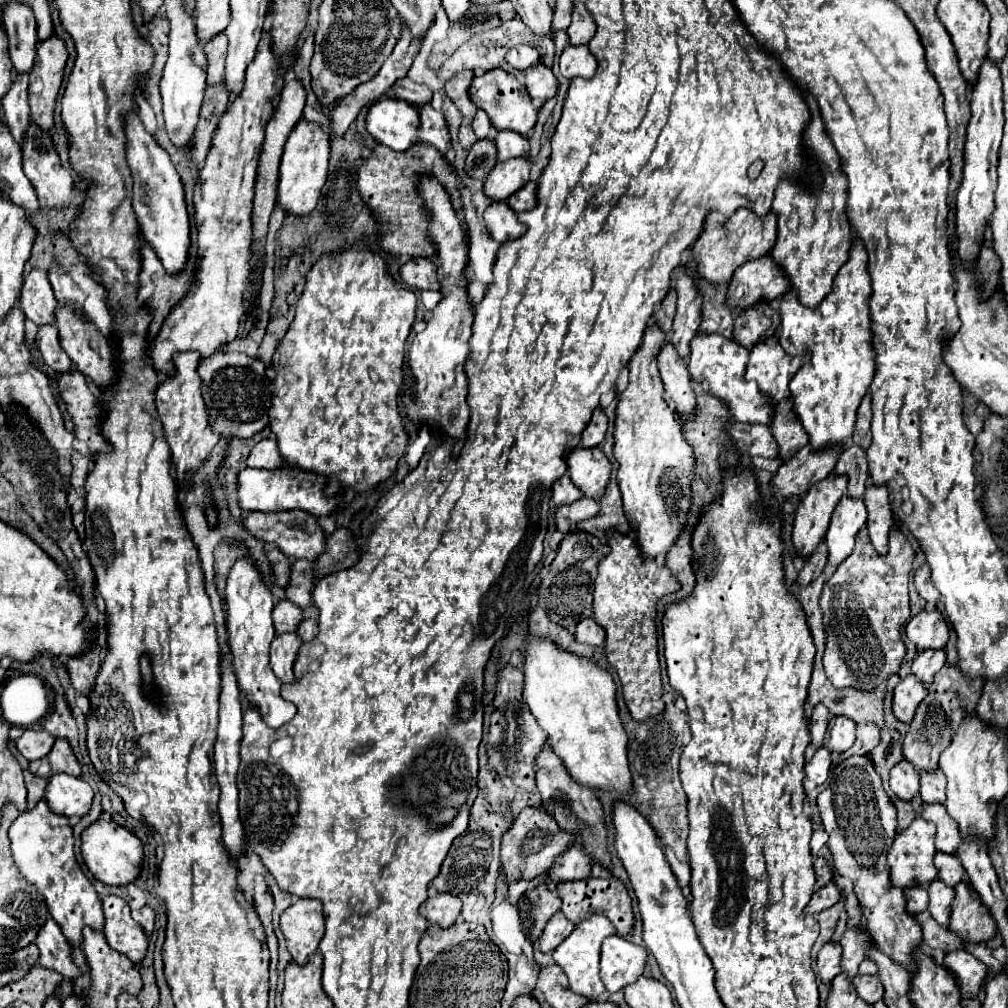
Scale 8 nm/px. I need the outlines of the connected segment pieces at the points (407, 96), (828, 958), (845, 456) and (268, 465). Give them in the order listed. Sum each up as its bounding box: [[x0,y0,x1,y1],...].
[[391,77,431,103],[817,941,841,983],[835,445,869,497],[247,437,283,469]]

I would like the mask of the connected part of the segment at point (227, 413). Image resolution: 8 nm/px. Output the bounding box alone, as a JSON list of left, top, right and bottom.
[197,353,271,437]

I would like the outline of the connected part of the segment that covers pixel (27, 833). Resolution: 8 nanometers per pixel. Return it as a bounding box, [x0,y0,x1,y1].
[9,799,105,997]

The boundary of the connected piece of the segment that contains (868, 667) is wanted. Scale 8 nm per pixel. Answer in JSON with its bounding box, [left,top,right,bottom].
[819,527,915,689]

